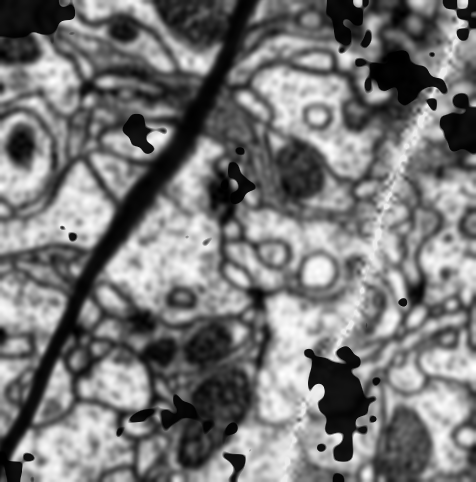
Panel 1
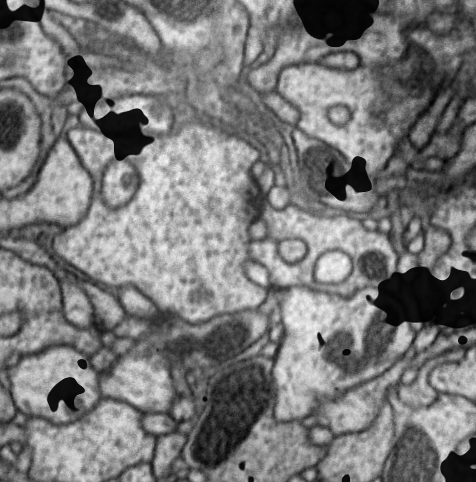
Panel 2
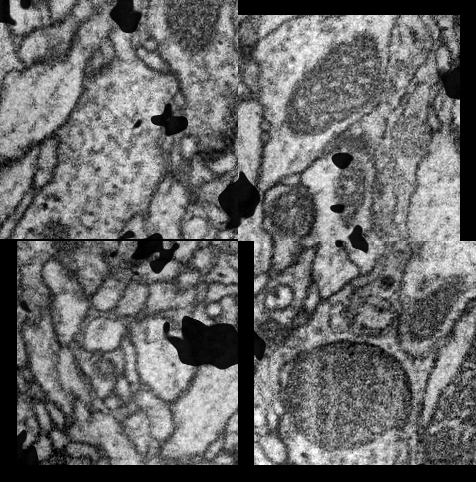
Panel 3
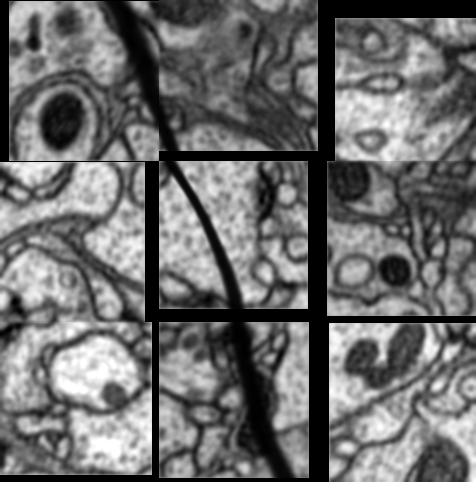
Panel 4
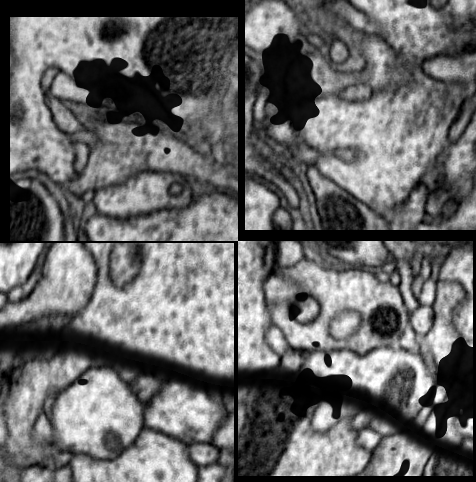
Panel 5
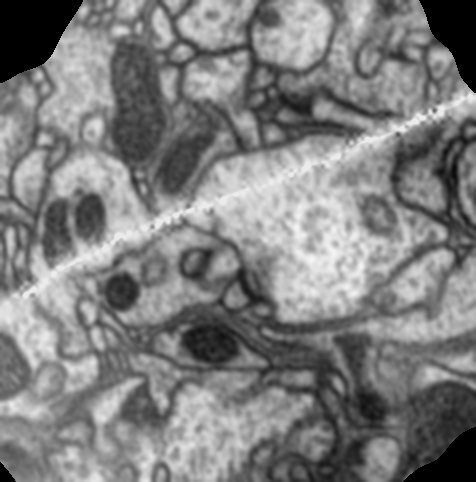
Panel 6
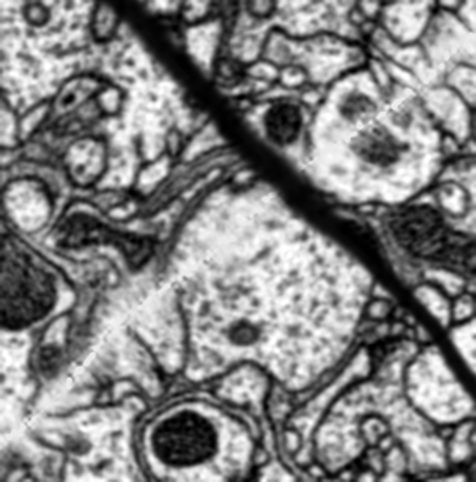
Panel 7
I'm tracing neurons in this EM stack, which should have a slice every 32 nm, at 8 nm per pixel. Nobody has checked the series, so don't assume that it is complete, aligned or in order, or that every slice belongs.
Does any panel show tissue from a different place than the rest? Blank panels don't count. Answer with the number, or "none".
3

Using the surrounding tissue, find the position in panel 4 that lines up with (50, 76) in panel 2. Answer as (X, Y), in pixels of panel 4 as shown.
(114, 68)

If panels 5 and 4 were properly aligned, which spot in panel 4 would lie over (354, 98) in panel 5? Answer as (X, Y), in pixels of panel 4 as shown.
(382, 86)

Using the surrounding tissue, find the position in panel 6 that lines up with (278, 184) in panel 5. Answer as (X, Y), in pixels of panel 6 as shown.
(286, 334)

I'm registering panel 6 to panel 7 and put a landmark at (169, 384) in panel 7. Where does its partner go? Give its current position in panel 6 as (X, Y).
(464, 247)

